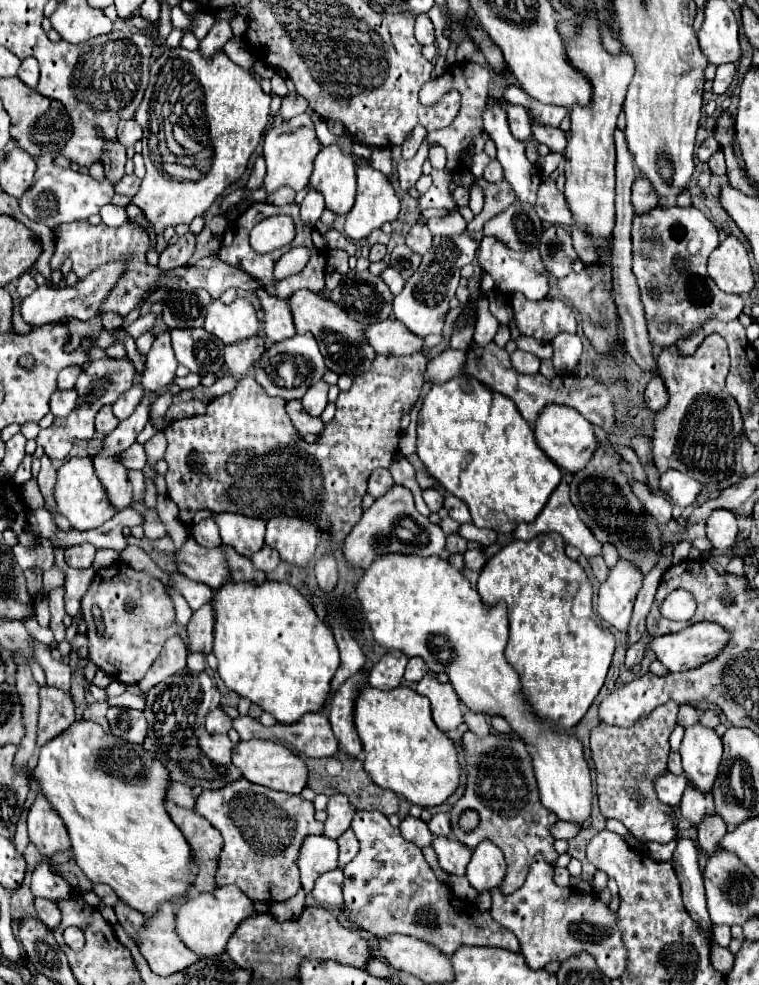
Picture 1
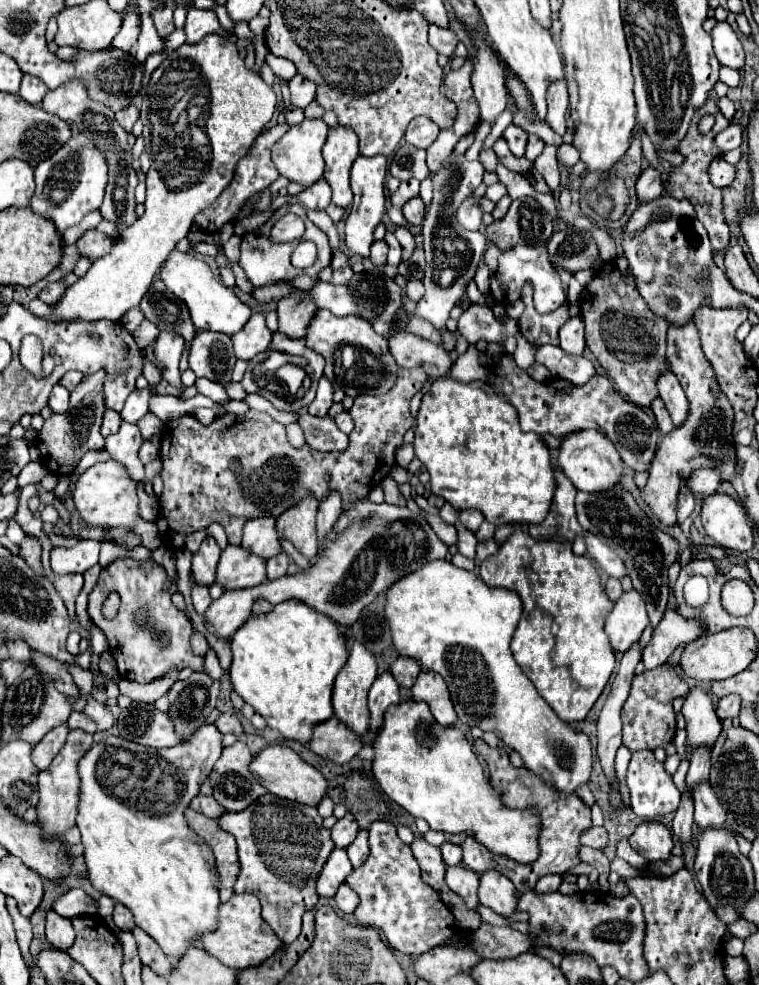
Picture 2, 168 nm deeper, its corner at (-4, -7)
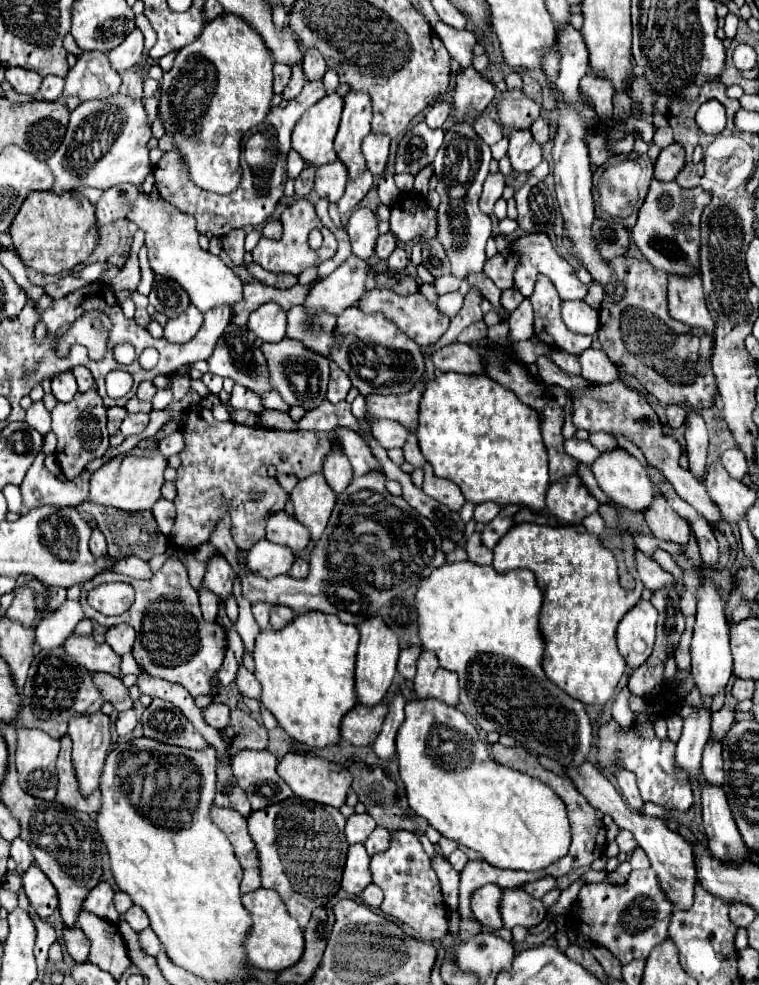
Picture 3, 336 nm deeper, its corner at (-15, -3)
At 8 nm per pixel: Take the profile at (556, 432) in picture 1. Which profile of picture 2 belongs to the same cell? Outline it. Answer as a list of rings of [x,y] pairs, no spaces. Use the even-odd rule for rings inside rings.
[[[585,431],[585,433],[573,433],[561,441],[561,447],[557,449],[557,461],[563,467],[563,473],[573,481],[573,485],[579,491],[587,493],[601,493],[613,489],[621,481],[623,475],[623,459],[619,457],[619,451],[615,445],[597,431]]]

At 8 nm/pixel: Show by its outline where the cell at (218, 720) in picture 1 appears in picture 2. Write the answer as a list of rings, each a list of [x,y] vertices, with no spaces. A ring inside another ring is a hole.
[[[213,725],[199,727],[187,743],[169,749],[151,749],[121,737],[107,737],[107,741],[95,743],[79,761],[81,797],[77,827],[85,845],[89,879],[97,891],[125,905],[133,913],[137,927],[151,935],[163,953],[173,959],[181,959],[201,935],[215,931],[219,923],[219,875],[215,857],[211,847],[189,829],[185,809],[199,795],[199,787],[219,759],[223,749],[221,737]]]

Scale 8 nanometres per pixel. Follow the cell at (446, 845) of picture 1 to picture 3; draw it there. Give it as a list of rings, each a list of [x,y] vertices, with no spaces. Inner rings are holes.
[[[482,885],[480,889],[476,889],[476,893],[472,893],[474,917],[492,929],[502,927],[502,919],[498,913],[500,897],[502,897],[502,891],[496,889],[496,885]]]

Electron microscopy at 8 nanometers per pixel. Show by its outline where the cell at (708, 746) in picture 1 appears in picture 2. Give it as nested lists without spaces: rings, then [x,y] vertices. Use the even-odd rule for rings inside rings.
[[[703,687],[689,689],[683,697],[683,715],[687,721],[687,745],[691,749],[697,745],[713,747],[721,733],[721,721],[715,713],[713,695]]]

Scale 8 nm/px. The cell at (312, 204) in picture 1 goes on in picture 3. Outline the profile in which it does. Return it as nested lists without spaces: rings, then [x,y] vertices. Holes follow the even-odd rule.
[[[334,161],[330,165],[318,167],[316,181],[314,181],[314,191],[318,193],[320,199],[336,203],[342,197],[346,183],[348,183],[346,167],[342,165],[342,161]]]

